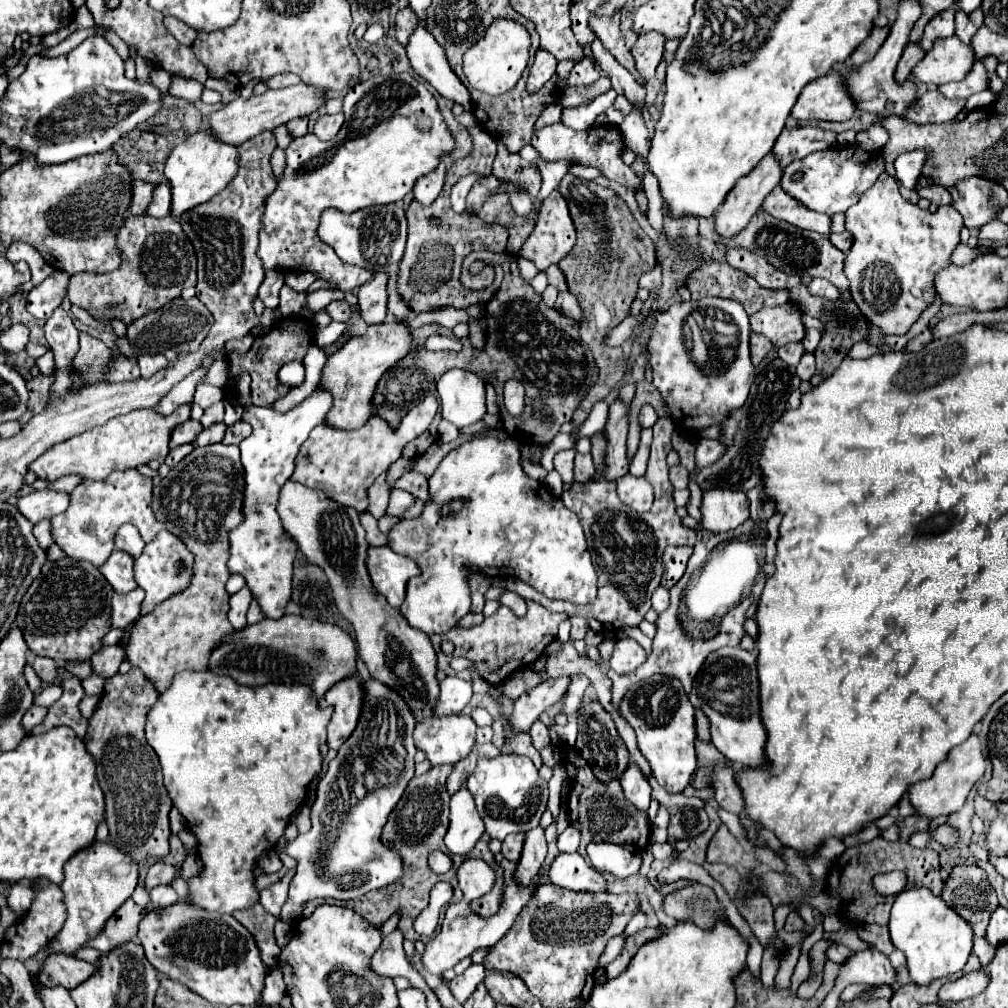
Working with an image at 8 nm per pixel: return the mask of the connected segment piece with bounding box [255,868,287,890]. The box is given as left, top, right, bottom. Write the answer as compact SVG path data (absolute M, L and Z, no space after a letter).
M287 868L279 870L279 872L275 872L275 874L269 874L269 876L267 876L267 874L257 876L257 878L255 878L255 888L257 888L257 890L263 890L263 888L267 888L269 884L273 884L273 882L281 880L285 874L287 874Z

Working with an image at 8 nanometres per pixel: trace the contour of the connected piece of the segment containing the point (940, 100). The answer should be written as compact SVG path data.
M933 90L919 96L917 102L909 106L909 110L905 110L901 118L913 124L929 124L929 122L941 124L953 120L963 110L963 106L965 100L947 100L941 96L941 92Z

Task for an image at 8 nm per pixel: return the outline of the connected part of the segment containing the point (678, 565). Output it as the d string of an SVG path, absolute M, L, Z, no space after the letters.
M669 546L663 554L663 576L661 586L671 588L679 582L679 578L685 574L687 560L691 558L693 548L689 546Z

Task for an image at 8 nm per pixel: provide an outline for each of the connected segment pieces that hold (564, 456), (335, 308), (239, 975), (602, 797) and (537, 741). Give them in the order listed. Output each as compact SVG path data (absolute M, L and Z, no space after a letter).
M573 448L555 454L555 470L561 474L563 482L573 482L573 458L575 458Z
M341 300L341 302L333 302L333 304L329 304L327 306L327 310L329 310L329 314L333 316L333 318L337 318L339 320L339 316L341 316L341 320L343 322L347 322L349 318L351 318L351 306L345 302L345 300Z
M181 900L167 908L155 908L147 912L147 916L141 920L137 936L145 948L147 960L155 966L157 972L185 984L189 990L193 990L207 1002L225 1004L225 1006L233 1006L233 1004L255 1006L257 1004L263 990L267 968L259 958L259 950L255 946L253 936L231 914L213 914L213 912L201 910L199 906L185 904Z
M563 746L561 752L565 754L565 760L575 766L577 774L571 782L569 798L567 798L567 812L571 826L581 832L581 844L579 850L585 850L589 842L611 842L629 848L631 852L641 852L649 844L649 818L645 812L639 812L633 804L629 804L623 796L619 780L613 780L611 784L601 784L595 780L589 764L577 754L573 748Z
M537 720L535 724L533 724L533 728L531 728L531 738L533 738L533 746L541 751L545 747L551 744L551 740L549 737L549 728L541 722L541 720Z

